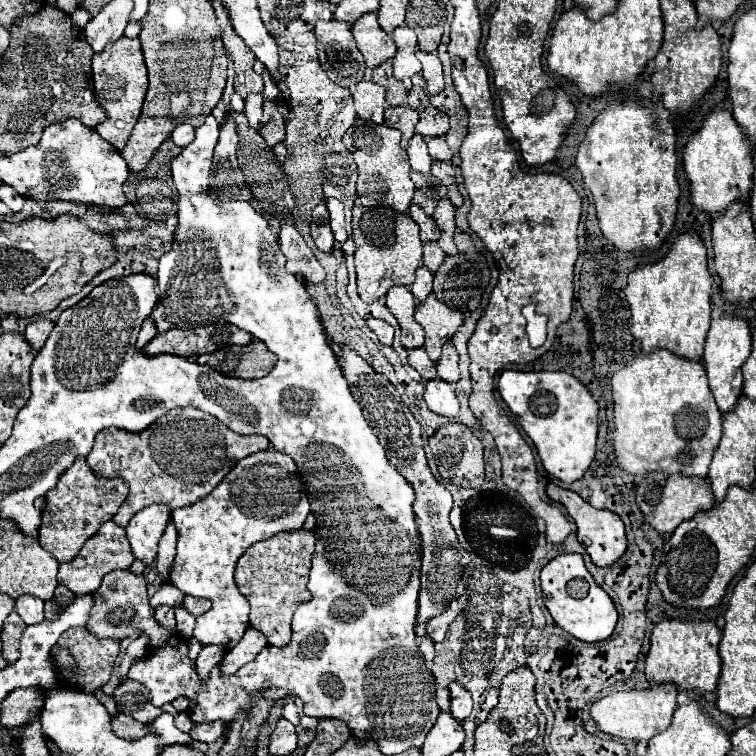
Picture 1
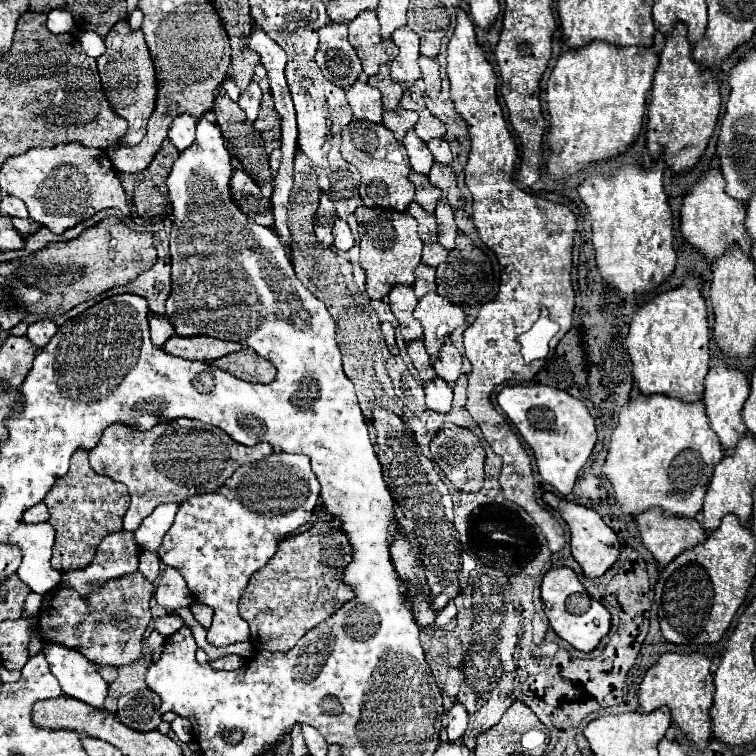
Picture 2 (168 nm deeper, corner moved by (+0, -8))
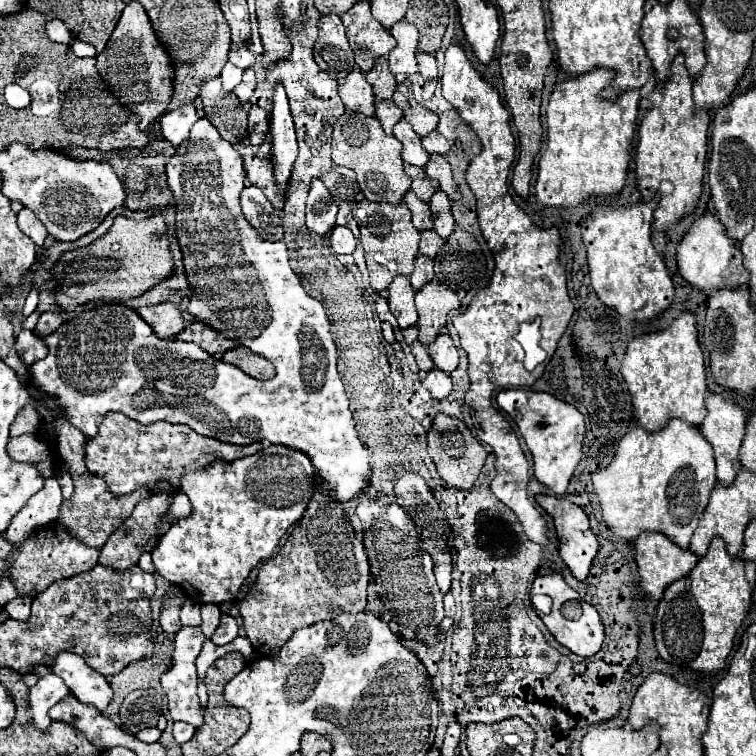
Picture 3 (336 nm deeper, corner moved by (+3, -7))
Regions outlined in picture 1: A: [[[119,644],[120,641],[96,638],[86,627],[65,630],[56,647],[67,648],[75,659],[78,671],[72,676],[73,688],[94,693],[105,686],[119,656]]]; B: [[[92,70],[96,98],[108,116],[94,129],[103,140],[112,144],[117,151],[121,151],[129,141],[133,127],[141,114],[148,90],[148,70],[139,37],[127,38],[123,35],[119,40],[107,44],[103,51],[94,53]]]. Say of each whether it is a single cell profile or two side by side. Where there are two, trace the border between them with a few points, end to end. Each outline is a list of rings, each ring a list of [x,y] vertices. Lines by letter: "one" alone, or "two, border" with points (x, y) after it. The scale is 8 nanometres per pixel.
A: one
B: one

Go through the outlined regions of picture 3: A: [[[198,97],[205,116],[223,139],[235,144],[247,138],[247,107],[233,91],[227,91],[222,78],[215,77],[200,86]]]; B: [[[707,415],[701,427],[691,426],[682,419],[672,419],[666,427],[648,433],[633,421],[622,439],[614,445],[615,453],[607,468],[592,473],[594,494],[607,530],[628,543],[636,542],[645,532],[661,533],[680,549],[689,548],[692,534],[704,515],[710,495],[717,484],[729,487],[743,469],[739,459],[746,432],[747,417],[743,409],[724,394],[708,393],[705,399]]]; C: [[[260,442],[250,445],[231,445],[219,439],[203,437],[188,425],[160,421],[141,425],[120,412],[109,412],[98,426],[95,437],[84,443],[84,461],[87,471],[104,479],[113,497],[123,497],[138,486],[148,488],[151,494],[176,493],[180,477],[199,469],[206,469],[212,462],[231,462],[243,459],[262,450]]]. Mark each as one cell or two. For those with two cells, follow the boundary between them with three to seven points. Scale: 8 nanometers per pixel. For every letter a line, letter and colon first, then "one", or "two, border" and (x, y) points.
A: one
B: two, border (699, 427), (703, 438), (713, 451), (715, 481), (717, 483)
C: one

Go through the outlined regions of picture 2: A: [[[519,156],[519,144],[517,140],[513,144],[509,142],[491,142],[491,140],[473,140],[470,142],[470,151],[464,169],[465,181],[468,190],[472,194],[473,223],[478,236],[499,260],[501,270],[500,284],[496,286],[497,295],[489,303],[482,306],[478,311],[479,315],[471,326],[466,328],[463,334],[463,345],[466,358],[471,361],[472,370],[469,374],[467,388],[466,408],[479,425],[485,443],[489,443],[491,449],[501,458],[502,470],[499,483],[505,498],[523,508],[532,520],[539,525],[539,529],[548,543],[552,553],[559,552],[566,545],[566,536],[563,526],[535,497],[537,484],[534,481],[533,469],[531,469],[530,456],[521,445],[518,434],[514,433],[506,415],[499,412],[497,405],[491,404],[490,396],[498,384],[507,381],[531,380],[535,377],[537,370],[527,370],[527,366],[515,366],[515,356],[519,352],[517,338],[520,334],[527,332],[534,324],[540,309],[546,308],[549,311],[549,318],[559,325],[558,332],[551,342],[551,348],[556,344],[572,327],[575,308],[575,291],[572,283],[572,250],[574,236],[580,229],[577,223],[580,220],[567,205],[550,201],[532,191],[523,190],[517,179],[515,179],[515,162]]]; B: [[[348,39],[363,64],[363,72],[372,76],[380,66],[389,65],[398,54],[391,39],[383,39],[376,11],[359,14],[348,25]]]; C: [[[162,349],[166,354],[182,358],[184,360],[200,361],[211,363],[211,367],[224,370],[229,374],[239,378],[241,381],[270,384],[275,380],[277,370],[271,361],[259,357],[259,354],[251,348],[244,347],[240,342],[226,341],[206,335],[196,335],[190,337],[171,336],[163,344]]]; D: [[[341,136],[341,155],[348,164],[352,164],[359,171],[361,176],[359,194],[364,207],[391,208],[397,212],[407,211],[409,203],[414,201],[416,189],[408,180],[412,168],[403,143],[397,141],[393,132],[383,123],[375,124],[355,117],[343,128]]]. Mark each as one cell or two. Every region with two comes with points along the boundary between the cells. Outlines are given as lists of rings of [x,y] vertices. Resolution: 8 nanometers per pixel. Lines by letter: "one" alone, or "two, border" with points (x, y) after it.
A: one
B: one
C: two, border (243, 346), (226, 354), (210, 362)
D: one

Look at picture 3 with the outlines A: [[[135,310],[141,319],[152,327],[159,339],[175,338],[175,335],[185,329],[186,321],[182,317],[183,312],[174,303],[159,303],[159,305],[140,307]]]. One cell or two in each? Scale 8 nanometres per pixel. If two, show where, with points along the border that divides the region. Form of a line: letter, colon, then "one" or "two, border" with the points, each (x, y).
A: one

